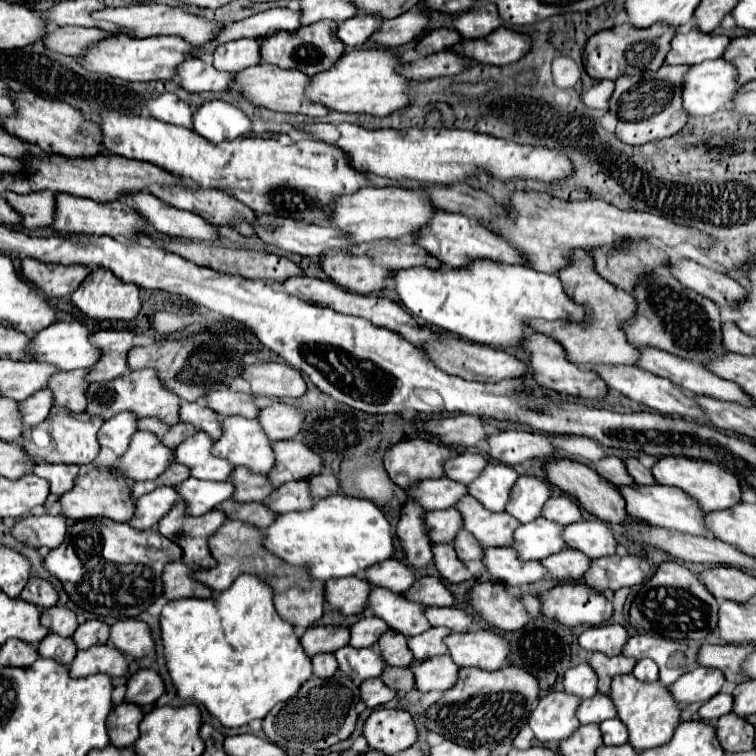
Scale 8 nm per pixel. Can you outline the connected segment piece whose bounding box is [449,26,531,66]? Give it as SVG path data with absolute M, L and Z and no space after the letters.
M501 26L485 38L463 40L457 46L451 46L449 52L463 54L481 64L501 66L501 64L517 62L529 50L529 46L531 46L529 36Z

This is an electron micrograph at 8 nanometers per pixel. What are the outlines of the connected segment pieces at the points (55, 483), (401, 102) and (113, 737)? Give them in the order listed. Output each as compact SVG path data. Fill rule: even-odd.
M41 462L41 464L33 466L33 474L45 478L49 482L51 494L57 494L57 496L65 494L73 486L77 472L79 472L79 466L75 466L75 464L45 464L45 462Z
M353 50L343 54L329 70L311 76L305 94L311 102L323 104L335 112L389 116L409 102L409 82L395 72L399 64L403 64L401 58L389 50Z
M119 704L107 716L109 742L113 746L125 748L133 746L139 738L139 722L143 720L141 710L135 704Z

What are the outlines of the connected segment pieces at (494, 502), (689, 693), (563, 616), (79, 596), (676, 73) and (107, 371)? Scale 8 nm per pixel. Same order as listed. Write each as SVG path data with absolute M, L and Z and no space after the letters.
M489 462L483 472L469 482L469 494L479 500L487 510L491 512L503 512L503 506L507 504L511 486L515 484L515 480L519 478L519 474L503 464L495 464Z
M697 666L691 672L681 674L671 686L669 692L679 704L693 704L693 702L707 702L711 696L715 696L725 678L717 670L707 670L703 666Z
M583 582L557 584L549 592L537 596L541 602L541 614L549 620L557 620L565 626L599 626L613 614L613 592L597 592Z
M91 518L73 522L61 546L43 558L43 566L63 584L73 604L111 624L121 618L139 616L163 594L161 572L167 562L181 558L181 550L179 556L169 556L173 546L157 530L131 530L107 518Z
M663 64L657 72L643 74L643 78L619 78L611 102L617 106L617 138L631 146L641 146L651 140L669 138L677 134L689 114L681 106L681 82L689 66L667 66Z
M101 330L101 332L91 334L89 342L93 346L97 346L101 356L89 368L87 382L101 382L101 380L117 378L117 376L129 372L127 350L133 346L133 334L131 332Z

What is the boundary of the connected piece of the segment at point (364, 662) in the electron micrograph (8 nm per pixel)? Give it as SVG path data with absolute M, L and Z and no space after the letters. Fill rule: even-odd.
M343 646L341 650L335 652L335 658L339 662L339 668L341 668L343 658L347 658L351 670L359 676L359 680L379 676L385 668L385 662L383 662L383 658L379 658L379 650L375 650L375 648L357 650L357 648L351 648L351 646Z

